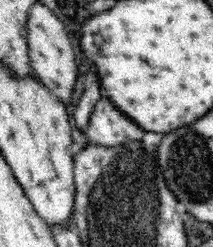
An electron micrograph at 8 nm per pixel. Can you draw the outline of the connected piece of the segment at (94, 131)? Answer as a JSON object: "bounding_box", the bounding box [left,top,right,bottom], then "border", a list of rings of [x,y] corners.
{"bounding_box":[85,96,144,147],"border":[[[102,96],[96,102],[96,108],[90,116],[85,136],[90,143],[102,147],[115,147],[116,145],[130,144],[128,140],[142,140],[144,130],[140,130],[132,120],[128,120],[110,100]]]}

